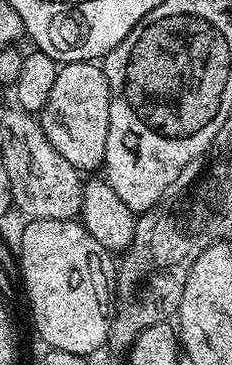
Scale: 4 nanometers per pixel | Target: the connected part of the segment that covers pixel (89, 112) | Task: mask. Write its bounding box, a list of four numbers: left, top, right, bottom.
[39,60,109,169]

